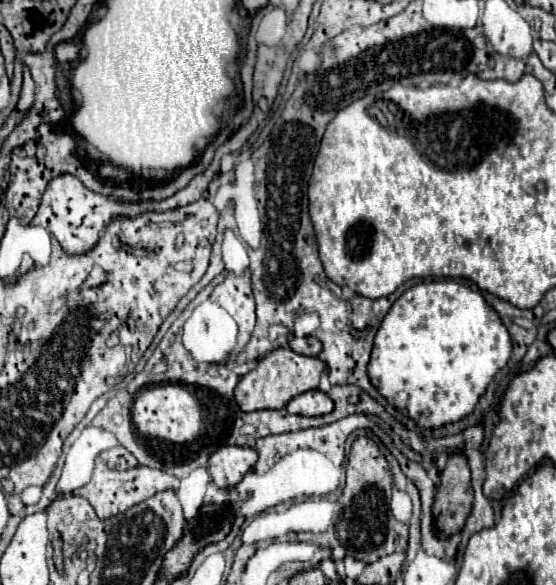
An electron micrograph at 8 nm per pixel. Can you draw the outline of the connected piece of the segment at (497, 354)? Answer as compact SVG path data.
M453 279L427 281L407 289L381 321L369 361L369 379L395 409L415 419L419 427L433 429L469 415L509 355L511 337L481 293Z

